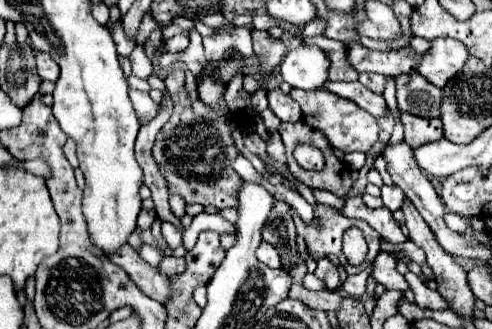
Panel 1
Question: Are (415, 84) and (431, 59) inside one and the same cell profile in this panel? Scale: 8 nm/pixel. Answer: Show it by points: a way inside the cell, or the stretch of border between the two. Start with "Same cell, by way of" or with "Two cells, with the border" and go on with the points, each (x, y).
Two cells, with the border (416, 71), (418, 74), (420, 74), (420, 76), (423, 76), (426, 80), (428, 80), (430, 84), (433, 84), (434, 86), (443, 89)

